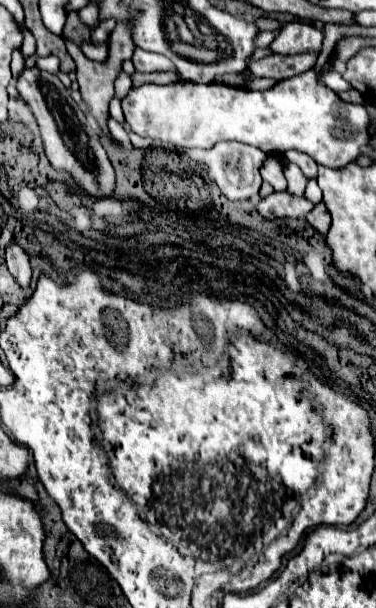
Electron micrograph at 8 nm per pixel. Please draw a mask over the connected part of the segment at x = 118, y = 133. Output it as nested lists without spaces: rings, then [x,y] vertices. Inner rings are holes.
[[[109,117],[108,119],[108,128],[112,134],[112,136],[122,144],[122,146],[128,150],[133,150],[135,147],[132,145],[130,140],[128,139],[128,135],[126,132],[124,132],[124,128],[122,128],[122,125],[120,125],[116,120],[114,120],[112,117]]]

